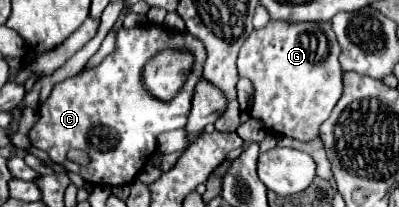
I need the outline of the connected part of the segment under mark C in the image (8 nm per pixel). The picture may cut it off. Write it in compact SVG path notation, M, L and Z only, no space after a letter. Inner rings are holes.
M150 23L134 29L122 27L118 31L116 51L98 67L80 71L78 75L54 85L50 97L38 109L38 121L30 131L30 141L34 147L46 151L50 161L64 163L90 185L128 185L156 151L158 135L186 125L192 91L202 77L204 59L204 45L190 33L170 33L170 29ZM176 45L188 45L186 49L194 55L194 67L192 73L188 73L188 81L184 81L184 89L176 93L174 101L160 101L144 89L142 71L160 49L172 49ZM70 149L88 153L90 163L78 165L68 161L64 155Z

